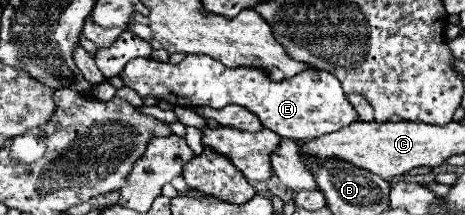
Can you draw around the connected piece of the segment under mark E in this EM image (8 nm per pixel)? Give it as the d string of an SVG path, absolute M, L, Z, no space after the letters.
M190 54L178 64L158 62L152 58L134 58L122 70L122 80L126 86L136 90L142 98L160 98L174 106L210 106L224 108L228 104L238 104L254 112L264 128L276 132L282 138L292 138L296 142L308 142L312 138L336 132L350 122L358 120L352 110L338 78L326 70L308 68L294 78L282 82L270 80L270 76L256 66L236 66L228 68L210 56Z

